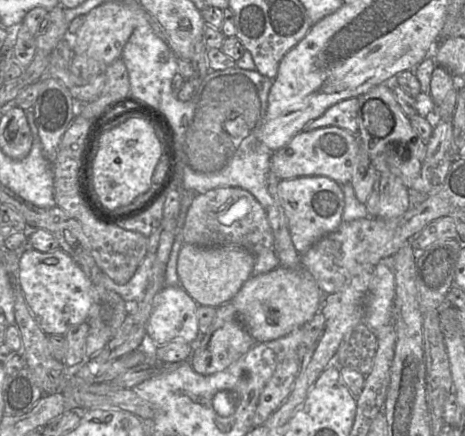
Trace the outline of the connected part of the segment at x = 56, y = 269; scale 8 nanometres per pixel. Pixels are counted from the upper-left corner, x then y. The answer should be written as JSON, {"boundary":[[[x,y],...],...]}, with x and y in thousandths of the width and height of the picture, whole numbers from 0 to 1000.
{"boundary":[[[131,571],[112,578],[56,573],[41,601],[41,654],[65,718],[99,768],[138,771],[155,748],[187,736],[196,702],[194,644]]]}

